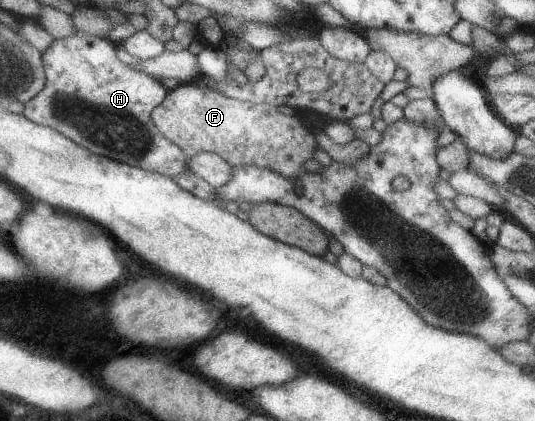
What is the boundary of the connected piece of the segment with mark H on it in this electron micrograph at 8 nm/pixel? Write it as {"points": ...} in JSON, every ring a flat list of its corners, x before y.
{"points":[[83,32,75,37,54,39,44,52,48,84,41,94,25,103,25,114,29,120,59,130,61,134,69,136,83,148,93,150,95,154,103,154,133,166,160,172,173,179,185,170,188,154,177,146,176,142,169,140,152,119,153,112,168,97,171,90,161,84,159,79,121,62,117,58,118,47,117,43,106,37,100,38]]}

